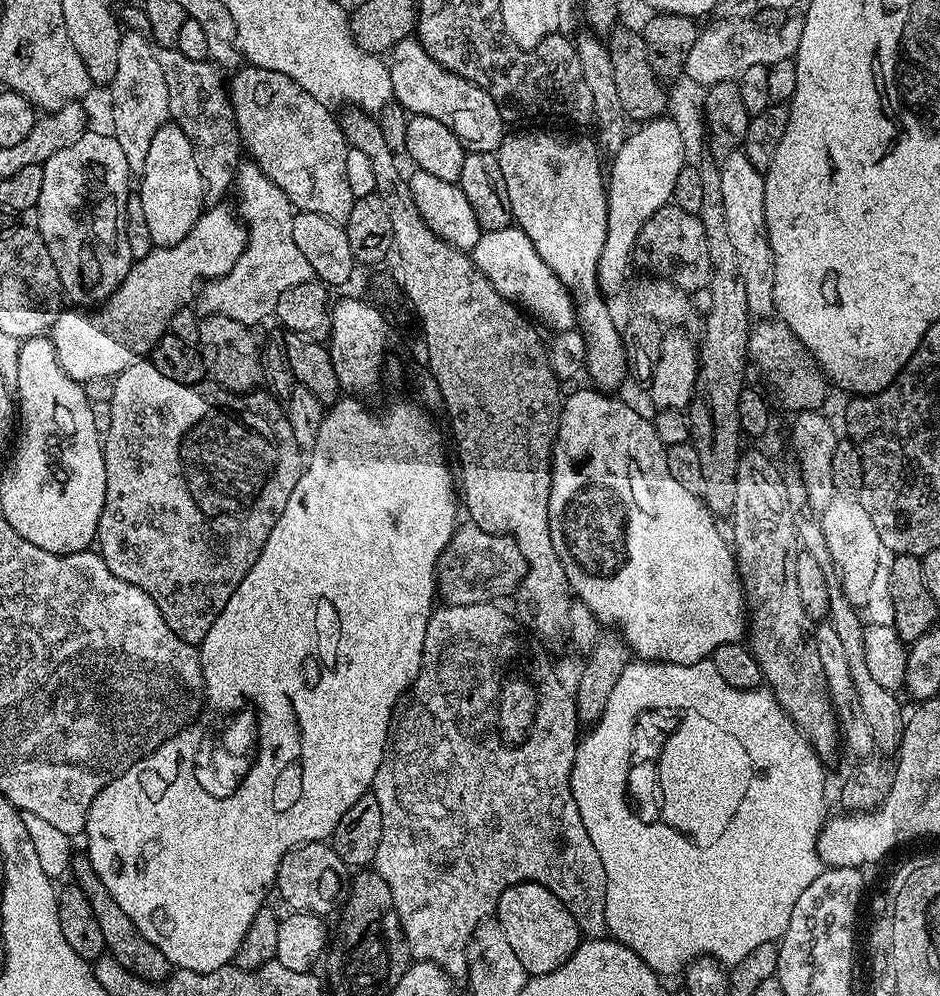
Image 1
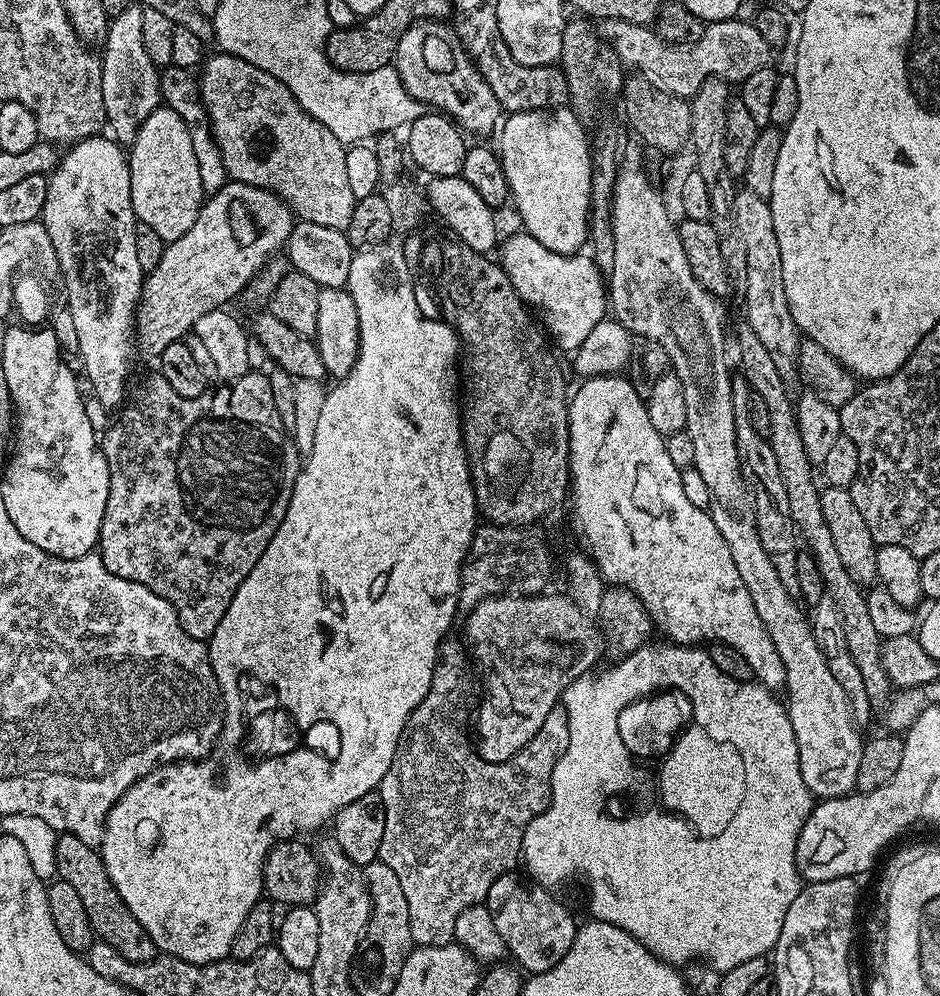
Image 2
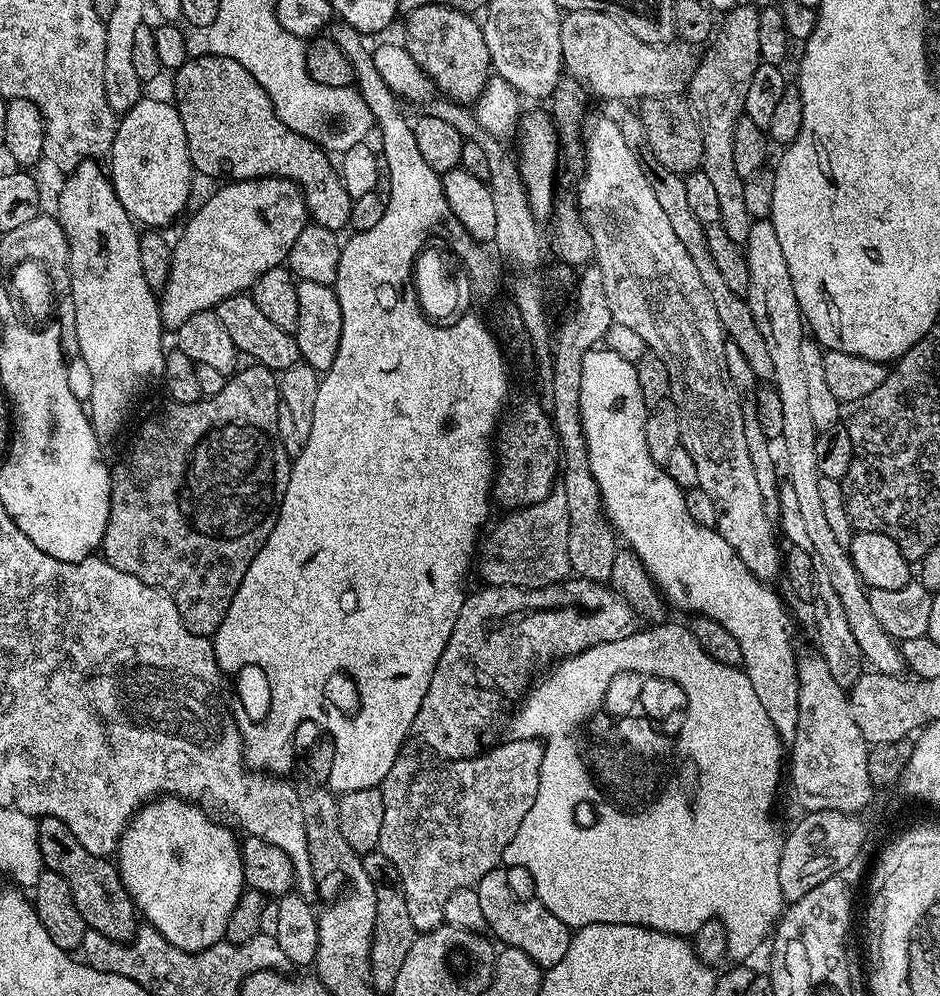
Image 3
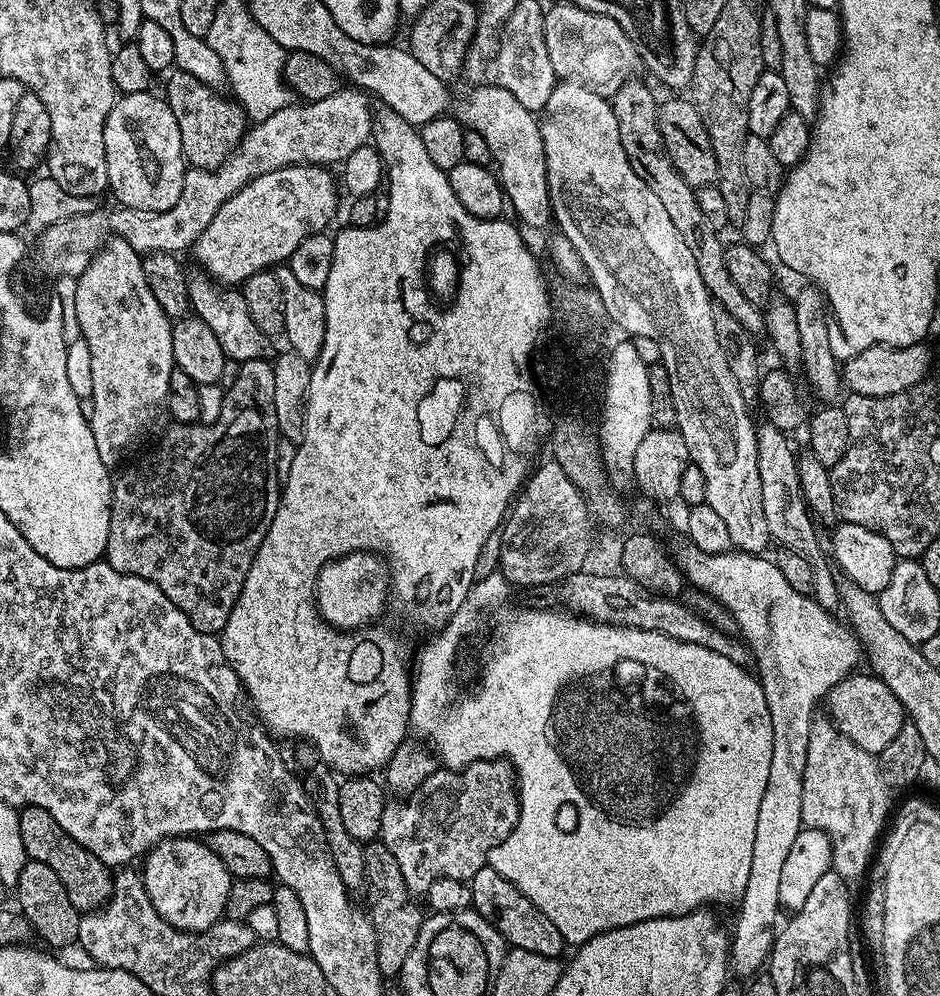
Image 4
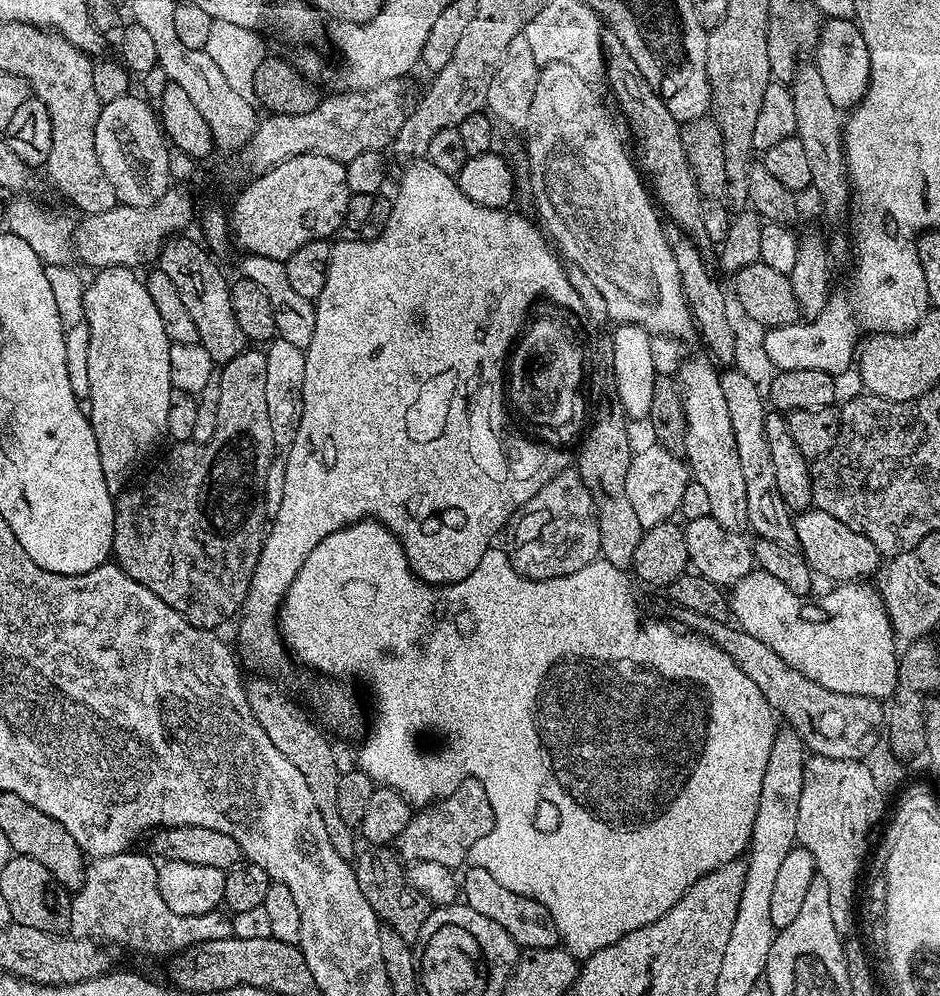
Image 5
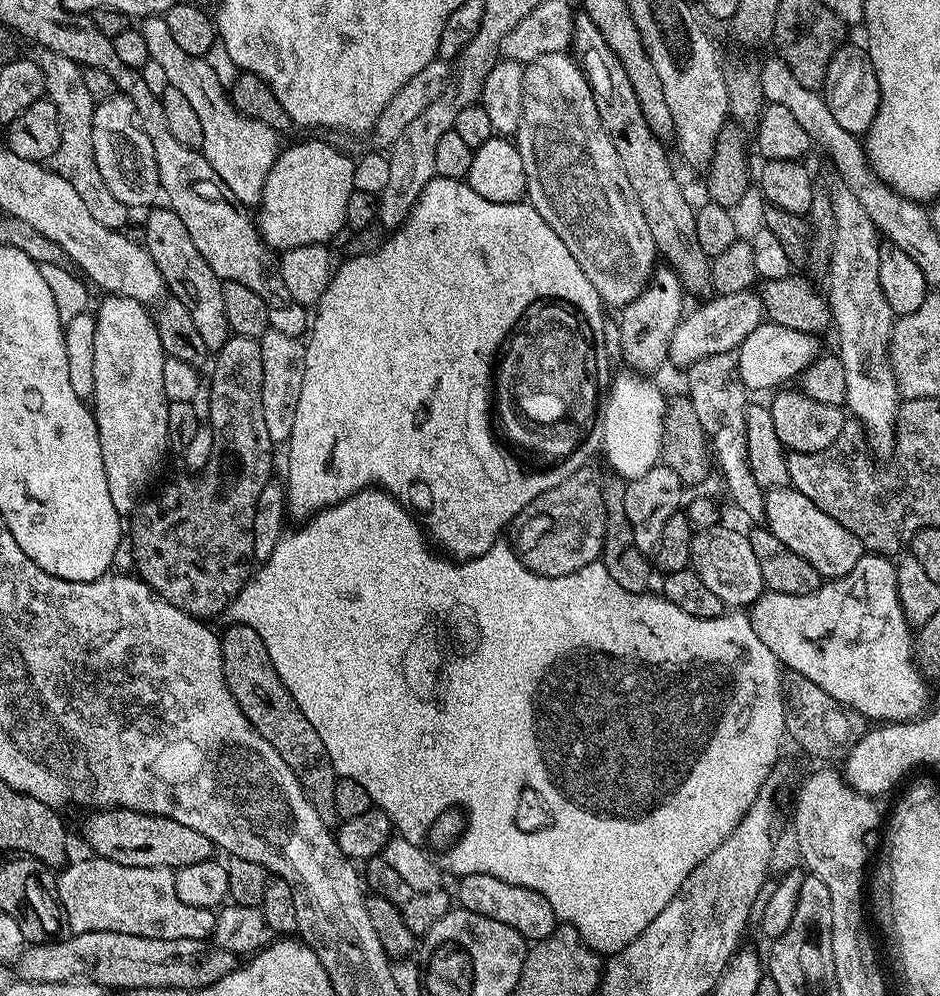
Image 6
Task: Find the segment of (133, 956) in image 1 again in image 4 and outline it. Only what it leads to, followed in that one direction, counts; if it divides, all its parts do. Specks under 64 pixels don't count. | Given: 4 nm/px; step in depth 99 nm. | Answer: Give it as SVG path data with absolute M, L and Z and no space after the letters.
M28 804L25 808L19 809L18 813L18 830L21 832L27 859L46 862L46 866L50 866L50 870L58 874L62 887L70 897L70 903L82 914L101 908L112 893L113 869L94 858L94 854L90 854L86 846L74 842L74 838L70 838L70 834L66 834L66 830L62 830L62 826L54 822L54 814L50 814L50 810L42 810L42 806Z

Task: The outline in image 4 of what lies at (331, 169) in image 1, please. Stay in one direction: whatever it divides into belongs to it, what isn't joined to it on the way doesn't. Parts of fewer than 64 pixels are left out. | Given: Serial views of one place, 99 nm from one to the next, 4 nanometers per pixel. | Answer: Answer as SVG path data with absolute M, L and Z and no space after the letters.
M179 70L167 77L166 99L174 118L178 118L178 130L182 134L182 150L185 161L194 168L217 168L226 162L228 155L240 145L246 131L246 115L235 99L219 96L219 91L198 82L194 74Z

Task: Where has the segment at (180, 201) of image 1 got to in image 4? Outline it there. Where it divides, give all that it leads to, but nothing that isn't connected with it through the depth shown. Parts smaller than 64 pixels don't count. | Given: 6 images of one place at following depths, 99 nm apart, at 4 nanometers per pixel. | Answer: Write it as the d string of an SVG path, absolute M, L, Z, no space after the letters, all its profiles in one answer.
M151 91L139 92L138 94L130 94L129 96L121 95L117 99L115 106L110 110L110 114L106 118L106 126L104 127L104 141L106 142L106 174L108 175L108 187L111 195L116 195L121 205L125 208L137 208L143 212L165 212L170 210L170 206L174 206L174 202L178 202L178 194L182 194L182 182L184 181L184 173L186 171L186 161L184 151L182 150L182 134L178 130L178 118L174 118L174 110L170 110L167 99L163 95L152 96Z

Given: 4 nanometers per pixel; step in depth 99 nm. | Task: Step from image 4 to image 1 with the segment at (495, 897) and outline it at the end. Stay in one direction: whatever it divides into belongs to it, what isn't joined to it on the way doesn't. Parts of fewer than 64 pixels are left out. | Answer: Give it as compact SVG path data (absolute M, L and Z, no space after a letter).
M527 880L524 884L510 886L496 903L494 918L502 926L511 949L518 956L529 977L550 974L558 970L574 954L582 933L574 922L570 910L546 886Z

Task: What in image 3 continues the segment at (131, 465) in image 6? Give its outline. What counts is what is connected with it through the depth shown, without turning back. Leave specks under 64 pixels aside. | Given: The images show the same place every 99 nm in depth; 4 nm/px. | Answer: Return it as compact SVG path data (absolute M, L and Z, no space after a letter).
M95 159L83 160L73 172L67 173L60 201L54 209L64 237L70 246L68 269L72 275L70 295L74 300L77 319L80 358L84 359L91 373L90 419L97 440L112 440L124 428L136 399L164 375L164 335L166 329L160 321L160 302L157 293L142 278L142 262L138 259L137 225L118 200L118 194L109 173L99 168Z

